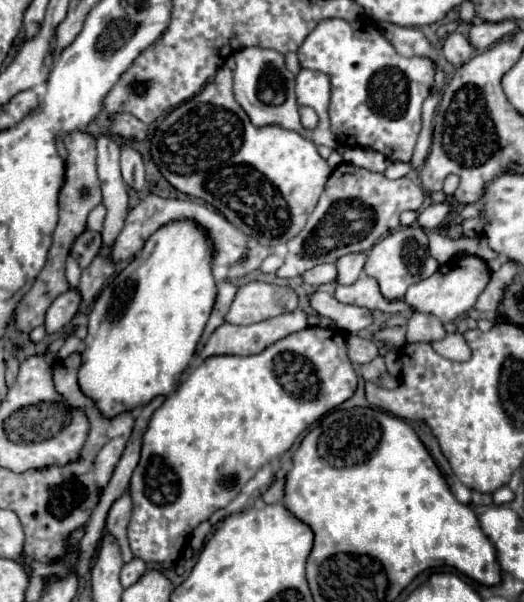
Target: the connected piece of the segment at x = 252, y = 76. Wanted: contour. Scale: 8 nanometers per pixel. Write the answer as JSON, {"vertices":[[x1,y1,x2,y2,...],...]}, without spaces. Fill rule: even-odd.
{"vertices":[[246,47,234,53,236,69,234,69,234,97,248,113,250,121,256,127,264,125,280,125,284,129,292,129,300,135,308,135,304,125,300,123,296,95,294,95,294,75,284,65,284,55,272,49]]}

